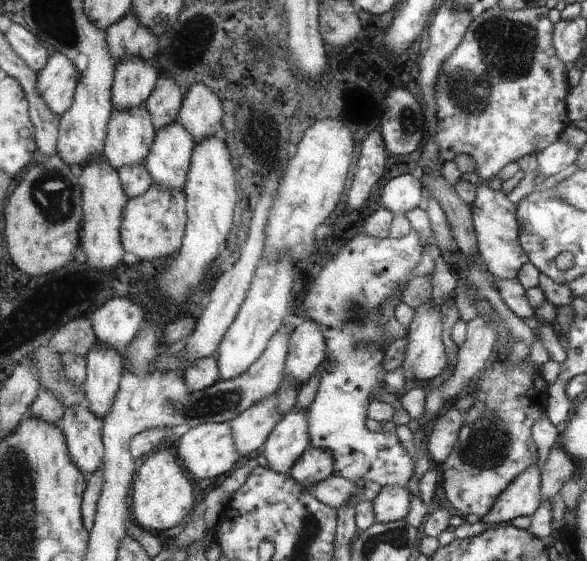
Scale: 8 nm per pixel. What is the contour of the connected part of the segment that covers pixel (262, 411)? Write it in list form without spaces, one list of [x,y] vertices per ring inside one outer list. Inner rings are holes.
[[[274,394],[230,421],[238,453],[252,457],[262,451],[270,433],[277,429],[283,417],[278,411],[278,397]]]

